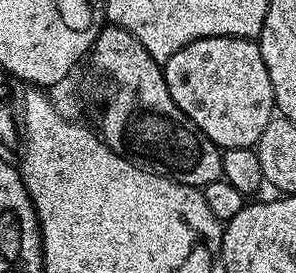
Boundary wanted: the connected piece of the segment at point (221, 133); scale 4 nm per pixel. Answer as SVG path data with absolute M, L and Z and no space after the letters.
M202 37L178 49L161 68L173 103L220 150L258 146L261 131L269 127L276 112L273 83L269 83L258 40Z

